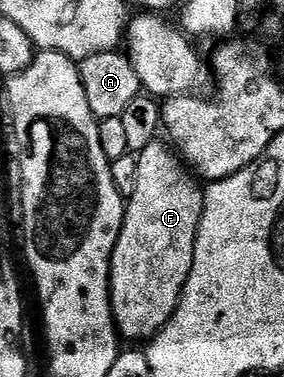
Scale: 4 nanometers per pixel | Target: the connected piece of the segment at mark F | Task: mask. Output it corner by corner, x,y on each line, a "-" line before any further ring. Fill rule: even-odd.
158,144
141,151
136,170
138,191
129,195
125,224
110,265
110,284
117,295
116,325
130,338
157,334
164,322
162,310
170,312
177,307
194,267
202,210
206,206
203,187
194,183
195,175
185,165
166,166
165,160
158,158
161,154

